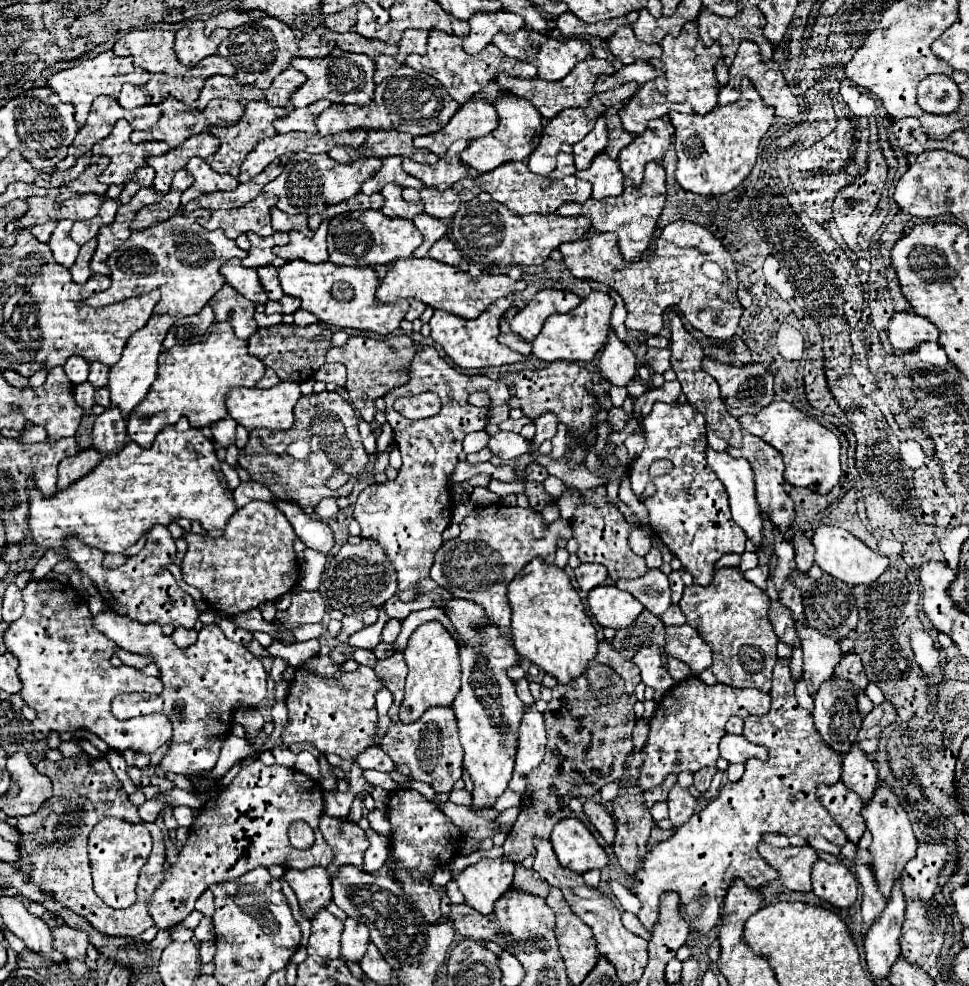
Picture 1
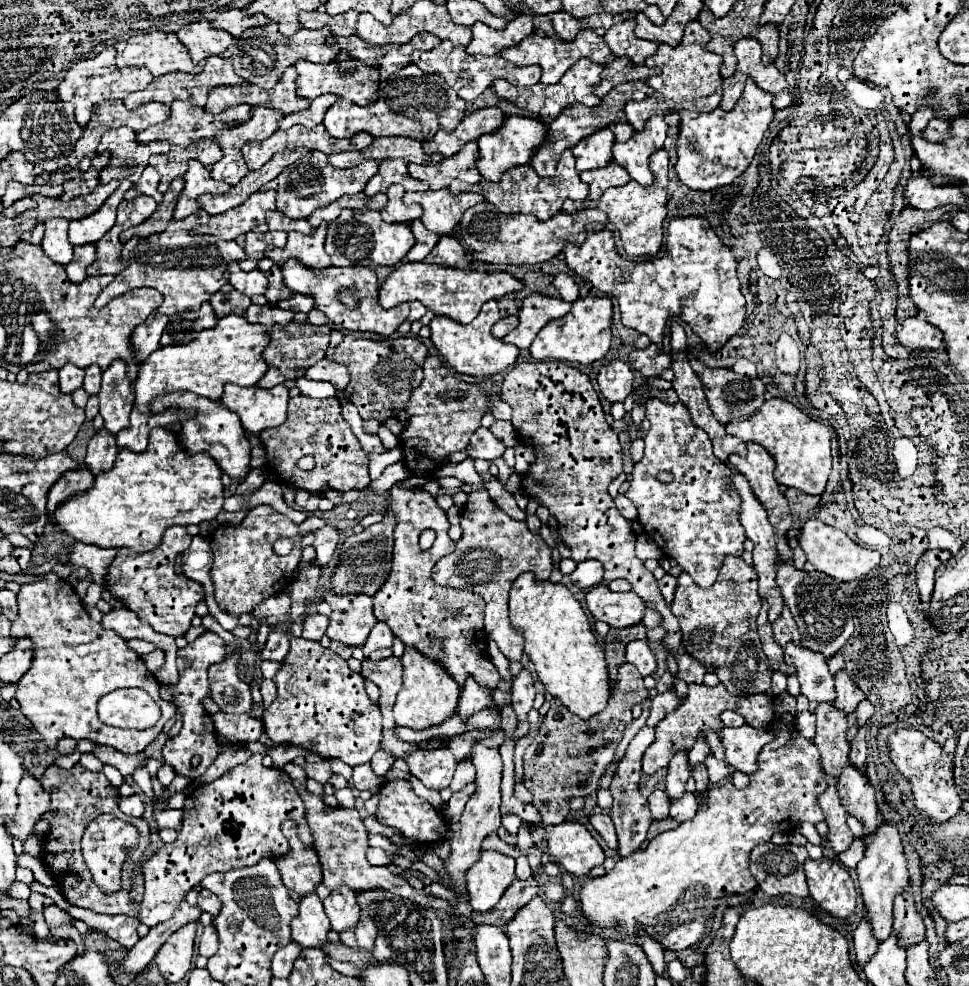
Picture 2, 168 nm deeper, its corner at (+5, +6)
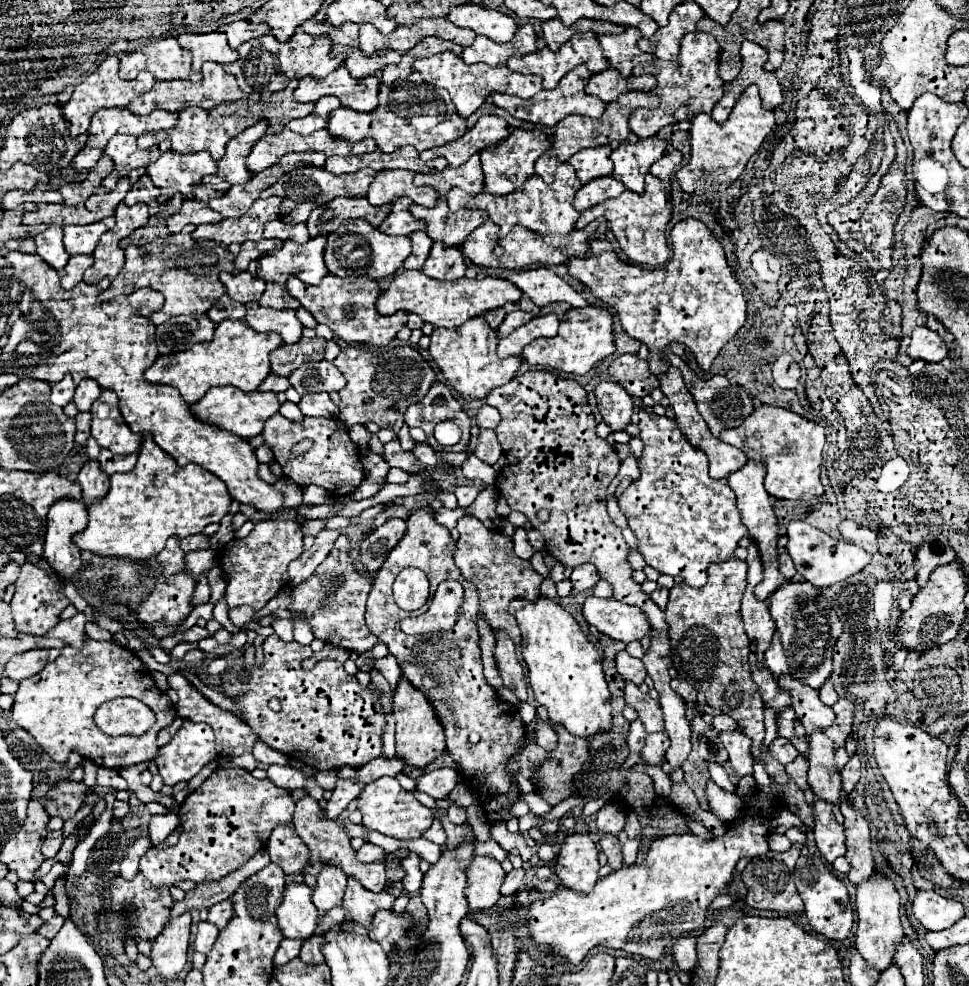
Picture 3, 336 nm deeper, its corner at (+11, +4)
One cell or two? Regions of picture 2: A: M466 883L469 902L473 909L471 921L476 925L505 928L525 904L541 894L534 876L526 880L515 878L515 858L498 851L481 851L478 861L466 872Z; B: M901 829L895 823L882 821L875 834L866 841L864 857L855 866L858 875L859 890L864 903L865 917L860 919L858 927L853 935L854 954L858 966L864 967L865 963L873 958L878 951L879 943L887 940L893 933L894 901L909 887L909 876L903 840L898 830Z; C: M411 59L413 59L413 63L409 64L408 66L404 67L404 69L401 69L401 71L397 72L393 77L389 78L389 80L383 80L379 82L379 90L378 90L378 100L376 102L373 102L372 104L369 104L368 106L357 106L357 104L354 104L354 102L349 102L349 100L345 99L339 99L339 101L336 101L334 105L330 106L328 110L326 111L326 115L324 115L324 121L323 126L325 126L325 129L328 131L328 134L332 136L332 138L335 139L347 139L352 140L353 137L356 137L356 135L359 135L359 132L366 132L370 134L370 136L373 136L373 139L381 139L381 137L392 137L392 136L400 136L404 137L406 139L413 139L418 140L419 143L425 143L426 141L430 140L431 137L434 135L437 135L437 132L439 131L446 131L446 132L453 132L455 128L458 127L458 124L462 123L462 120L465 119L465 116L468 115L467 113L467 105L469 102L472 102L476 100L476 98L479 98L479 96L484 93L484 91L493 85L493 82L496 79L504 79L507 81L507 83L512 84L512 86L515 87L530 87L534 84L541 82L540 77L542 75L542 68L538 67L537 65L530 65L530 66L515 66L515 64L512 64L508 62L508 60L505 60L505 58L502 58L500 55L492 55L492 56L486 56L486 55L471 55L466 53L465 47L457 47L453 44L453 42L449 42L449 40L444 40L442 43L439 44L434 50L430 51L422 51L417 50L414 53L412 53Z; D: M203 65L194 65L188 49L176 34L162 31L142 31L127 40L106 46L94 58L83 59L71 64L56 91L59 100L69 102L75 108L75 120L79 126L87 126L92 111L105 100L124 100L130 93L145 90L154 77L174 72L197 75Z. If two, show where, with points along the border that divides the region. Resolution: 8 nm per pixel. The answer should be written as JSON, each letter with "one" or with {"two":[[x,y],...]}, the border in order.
{"A":{"two":[[515,878],[491,909],[473,911]]},"B":{"two":[[866,917],[872,936],[878,943]]},"C":{"two":[[412,63],[428,73],[439,75],[467,104]]},"D":{"two":[[115,46],[115,64],[119,68],[125,66],[145,67],[154,76]]}}

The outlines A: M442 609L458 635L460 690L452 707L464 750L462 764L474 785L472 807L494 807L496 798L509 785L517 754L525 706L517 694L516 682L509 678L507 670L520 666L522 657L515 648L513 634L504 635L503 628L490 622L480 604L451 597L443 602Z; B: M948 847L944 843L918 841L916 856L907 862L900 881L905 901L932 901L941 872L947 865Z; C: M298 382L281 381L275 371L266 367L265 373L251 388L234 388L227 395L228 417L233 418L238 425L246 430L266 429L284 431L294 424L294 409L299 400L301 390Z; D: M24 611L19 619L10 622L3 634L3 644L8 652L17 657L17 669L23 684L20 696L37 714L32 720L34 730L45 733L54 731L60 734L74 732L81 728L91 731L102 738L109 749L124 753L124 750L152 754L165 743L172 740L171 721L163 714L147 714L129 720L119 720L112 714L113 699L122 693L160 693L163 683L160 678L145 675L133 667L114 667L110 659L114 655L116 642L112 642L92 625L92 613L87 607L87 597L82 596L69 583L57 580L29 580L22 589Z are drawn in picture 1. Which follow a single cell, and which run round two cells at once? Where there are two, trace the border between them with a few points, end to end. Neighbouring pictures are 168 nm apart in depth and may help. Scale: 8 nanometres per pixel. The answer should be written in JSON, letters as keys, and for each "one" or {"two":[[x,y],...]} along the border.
{"A":"one","B":"one","C":{"two":[[282,381],[267,388],[255,386]]},"D":"one"}

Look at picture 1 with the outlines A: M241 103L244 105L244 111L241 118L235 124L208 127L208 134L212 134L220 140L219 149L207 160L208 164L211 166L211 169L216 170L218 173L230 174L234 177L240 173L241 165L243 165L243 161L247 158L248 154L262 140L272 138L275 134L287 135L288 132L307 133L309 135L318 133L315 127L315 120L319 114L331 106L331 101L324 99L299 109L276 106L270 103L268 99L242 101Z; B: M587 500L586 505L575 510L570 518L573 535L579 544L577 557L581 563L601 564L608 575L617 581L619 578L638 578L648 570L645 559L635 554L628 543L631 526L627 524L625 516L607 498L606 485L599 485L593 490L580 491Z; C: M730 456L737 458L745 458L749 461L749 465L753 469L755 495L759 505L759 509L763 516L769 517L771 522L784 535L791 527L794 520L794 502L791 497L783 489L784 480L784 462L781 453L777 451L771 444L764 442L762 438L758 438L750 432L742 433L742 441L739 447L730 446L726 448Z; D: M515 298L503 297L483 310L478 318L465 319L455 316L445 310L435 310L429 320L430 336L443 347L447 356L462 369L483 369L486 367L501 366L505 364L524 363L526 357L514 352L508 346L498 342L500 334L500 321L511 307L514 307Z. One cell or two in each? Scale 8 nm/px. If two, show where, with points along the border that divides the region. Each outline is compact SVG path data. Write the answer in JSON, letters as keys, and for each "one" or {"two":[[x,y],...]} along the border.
{"A":{"two":[[289,108],[284,116],[277,118],[272,123],[276,133]]},"B":"one","C":"one","D":"one"}

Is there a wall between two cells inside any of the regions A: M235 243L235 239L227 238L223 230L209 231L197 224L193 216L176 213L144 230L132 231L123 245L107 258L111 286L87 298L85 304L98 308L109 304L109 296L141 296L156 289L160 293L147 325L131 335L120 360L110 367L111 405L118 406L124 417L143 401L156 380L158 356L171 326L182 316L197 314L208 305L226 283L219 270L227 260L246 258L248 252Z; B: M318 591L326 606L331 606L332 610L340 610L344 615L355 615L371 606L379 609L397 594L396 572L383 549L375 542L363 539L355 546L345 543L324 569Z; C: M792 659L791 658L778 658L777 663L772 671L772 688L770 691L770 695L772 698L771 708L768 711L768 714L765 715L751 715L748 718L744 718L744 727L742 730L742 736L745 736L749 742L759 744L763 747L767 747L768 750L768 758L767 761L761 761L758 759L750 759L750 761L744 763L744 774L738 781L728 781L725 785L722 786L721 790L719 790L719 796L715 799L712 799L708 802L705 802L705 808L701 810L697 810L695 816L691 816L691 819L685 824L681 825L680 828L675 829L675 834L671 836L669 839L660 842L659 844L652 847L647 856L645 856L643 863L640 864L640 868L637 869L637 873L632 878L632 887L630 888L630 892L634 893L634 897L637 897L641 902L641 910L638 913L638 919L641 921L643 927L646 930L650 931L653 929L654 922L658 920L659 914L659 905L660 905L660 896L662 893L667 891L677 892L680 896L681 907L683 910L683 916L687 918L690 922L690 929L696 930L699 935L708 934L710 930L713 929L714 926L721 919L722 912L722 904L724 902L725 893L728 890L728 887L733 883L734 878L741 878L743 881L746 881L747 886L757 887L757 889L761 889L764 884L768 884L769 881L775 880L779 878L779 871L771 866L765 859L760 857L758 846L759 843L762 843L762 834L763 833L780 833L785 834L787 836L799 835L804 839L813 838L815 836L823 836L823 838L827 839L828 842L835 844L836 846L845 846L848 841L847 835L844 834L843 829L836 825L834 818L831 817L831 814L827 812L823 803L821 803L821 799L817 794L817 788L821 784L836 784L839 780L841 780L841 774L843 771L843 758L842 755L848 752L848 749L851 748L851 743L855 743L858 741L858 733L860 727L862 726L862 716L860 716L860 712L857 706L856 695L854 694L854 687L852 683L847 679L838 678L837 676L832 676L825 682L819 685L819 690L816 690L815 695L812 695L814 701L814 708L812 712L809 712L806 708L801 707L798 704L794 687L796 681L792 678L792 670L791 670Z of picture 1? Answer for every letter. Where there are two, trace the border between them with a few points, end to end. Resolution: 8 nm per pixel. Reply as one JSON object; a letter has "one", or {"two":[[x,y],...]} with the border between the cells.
{"A":"one","B":"one","C":{"two":[[812,712],[813,725],[820,737],[841,755]]}}

